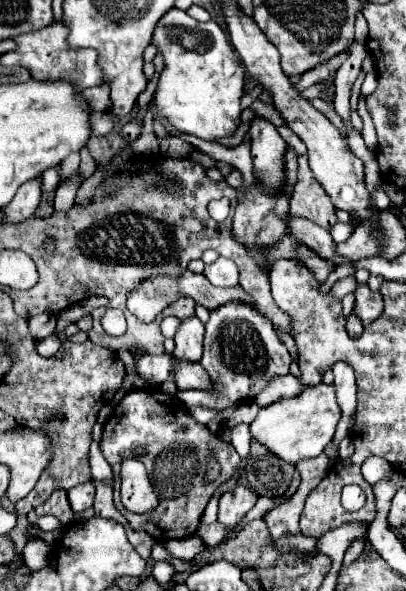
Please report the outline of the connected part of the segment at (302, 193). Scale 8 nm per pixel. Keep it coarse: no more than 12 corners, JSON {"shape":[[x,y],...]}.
{"shape":[[307,154],[297,162],[291,214],[329,230],[335,206],[315,176]]}

